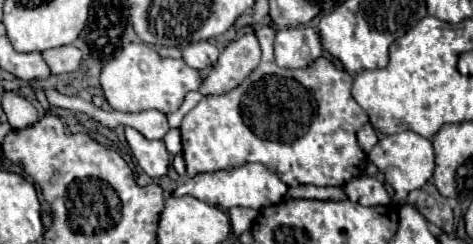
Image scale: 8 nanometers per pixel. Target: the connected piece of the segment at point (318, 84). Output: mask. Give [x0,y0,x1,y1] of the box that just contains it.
[181,26,367,186]

